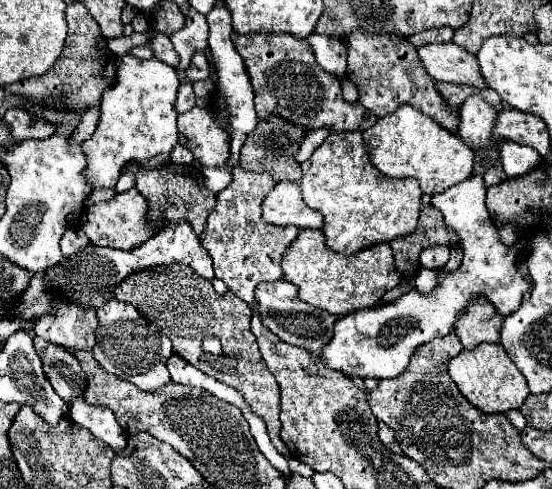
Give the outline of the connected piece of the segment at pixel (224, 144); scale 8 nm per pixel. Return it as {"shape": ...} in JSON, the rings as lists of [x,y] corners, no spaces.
{"shape":[[[193,107],[177,117],[179,143],[187,147],[205,167],[223,165],[229,157],[229,135],[213,121],[207,109]]]}

